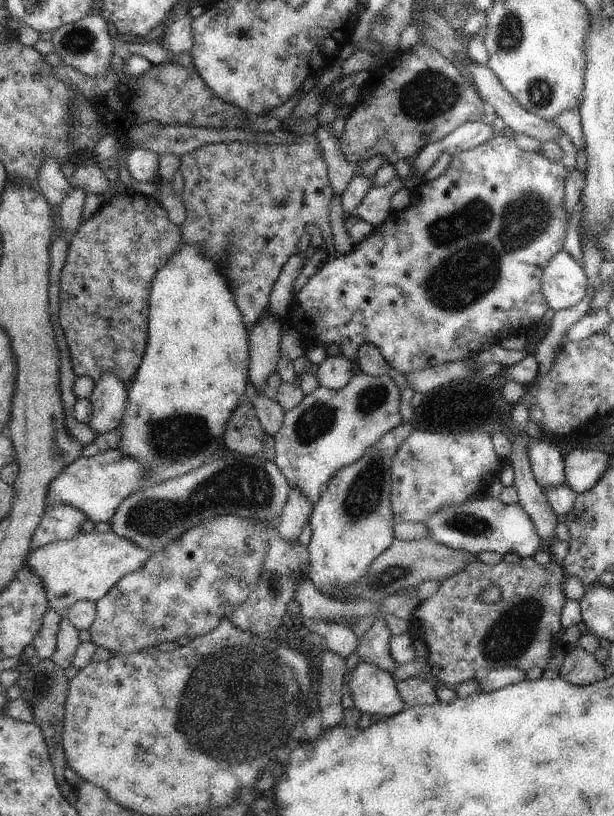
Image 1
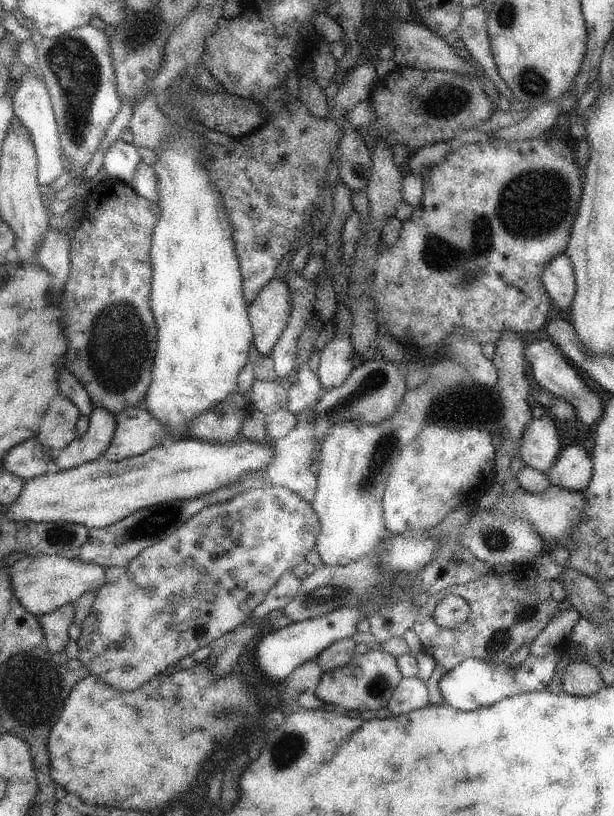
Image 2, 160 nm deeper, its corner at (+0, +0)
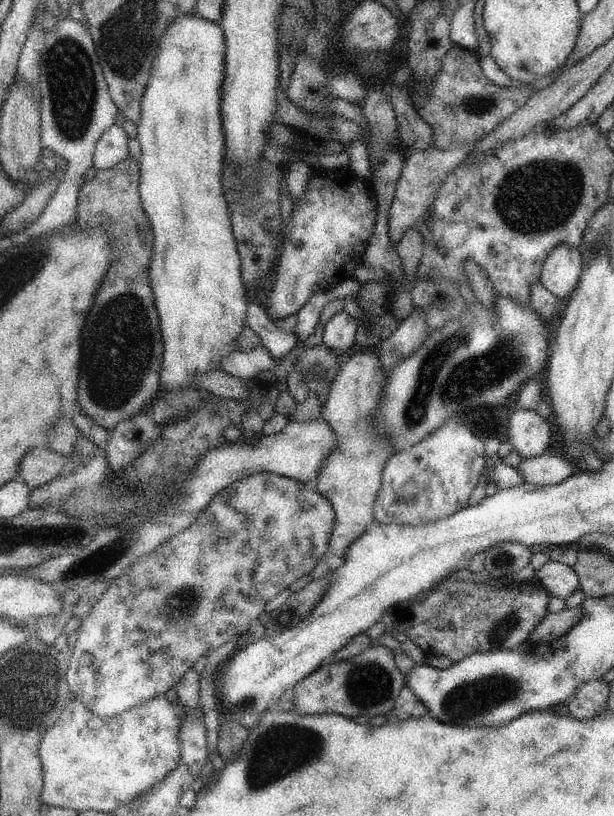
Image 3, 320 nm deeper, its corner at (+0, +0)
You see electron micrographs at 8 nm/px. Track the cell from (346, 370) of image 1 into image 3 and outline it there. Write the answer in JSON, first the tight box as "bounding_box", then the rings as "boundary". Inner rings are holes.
{"bounding_box":[322,312,357,366],"boundary":[[[338,312],[325,325],[322,345],[338,356],[338,366],[344,366],[350,360],[348,352],[356,344],[357,322],[350,314]]]}

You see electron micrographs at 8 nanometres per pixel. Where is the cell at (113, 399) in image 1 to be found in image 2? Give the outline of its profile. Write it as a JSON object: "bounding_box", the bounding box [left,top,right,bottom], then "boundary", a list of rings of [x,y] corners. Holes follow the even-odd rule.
{"bounding_box":[50,407,118,470],"boundary":[[[94,407],[89,416],[88,432],[82,438],[76,437],[68,447],[58,452],[50,470],[72,470],[103,457],[110,447],[116,424],[118,417],[114,416],[114,412]]]}

